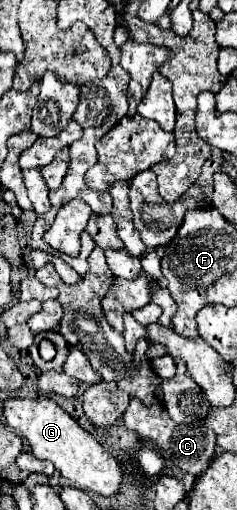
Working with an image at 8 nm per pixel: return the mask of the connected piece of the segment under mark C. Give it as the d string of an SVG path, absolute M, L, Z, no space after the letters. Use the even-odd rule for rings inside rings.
M132 399L128 409L124 411L124 423L130 431L136 431L142 437L152 439L162 453L184 473L198 475L208 469L210 461L214 459L214 449L216 449L216 433L212 429L206 429L206 425L178 425L170 419L166 409L162 405L152 405L146 407L140 399Z

